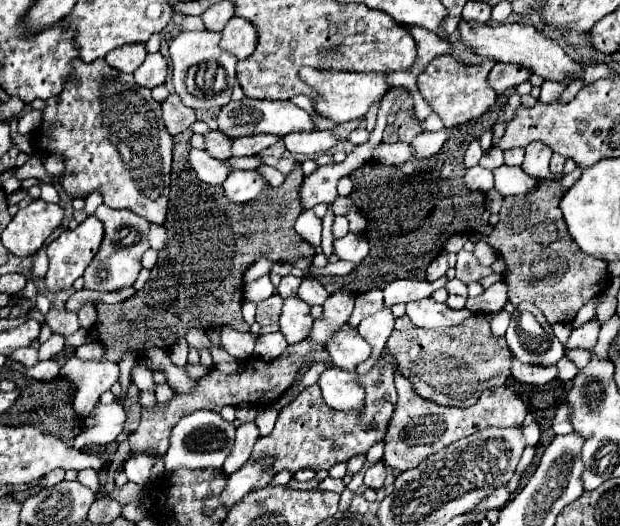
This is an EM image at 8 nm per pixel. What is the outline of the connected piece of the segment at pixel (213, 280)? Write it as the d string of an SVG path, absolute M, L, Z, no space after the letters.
M191 130L177 134L173 138L173 170L171 170L171 194L169 194L169 208L167 208L167 244L159 252L157 264L151 268L151 278L145 282L143 290L137 290L131 298L119 304L95 304L97 308L97 322L93 332L97 332L97 340L105 346L105 360L119 362L125 350L147 352L149 348L171 348L177 338L183 338L189 328L217 328L217 326L231 326L239 332L249 332L241 316L241 302L243 302L243 274L245 270L259 258L269 258L271 262L291 262L295 264L299 258L309 256L313 258L315 248L301 240L301 236L293 230L295 218L301 214L301 204L297 198L297 188L303 180L301 162L295 162L291 174L285 176L285 182L279 188L269 188L271 196L261 196L261 200L251 200L249 204L233 204L225 198L221 186L205 184L197 178L197 174L187 166L187 154Z

